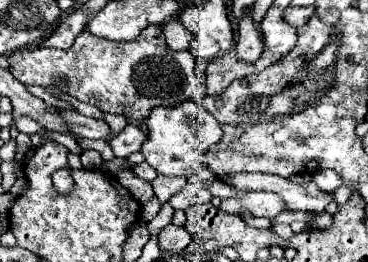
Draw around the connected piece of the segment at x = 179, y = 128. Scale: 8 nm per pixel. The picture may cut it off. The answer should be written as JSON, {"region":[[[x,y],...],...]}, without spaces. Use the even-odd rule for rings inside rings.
{"region":[[[185,100],[173,108],[153,108],[151,116],[147,118],[147,140],[143,142],[143,156],[149,166],[153,166],[159,174],[165,176],[191,176],[195,174],[201,164],[205,152],[221,140],[223,132],[219,122],[209,114],[203,106],[197,106],[191,100]]]}

